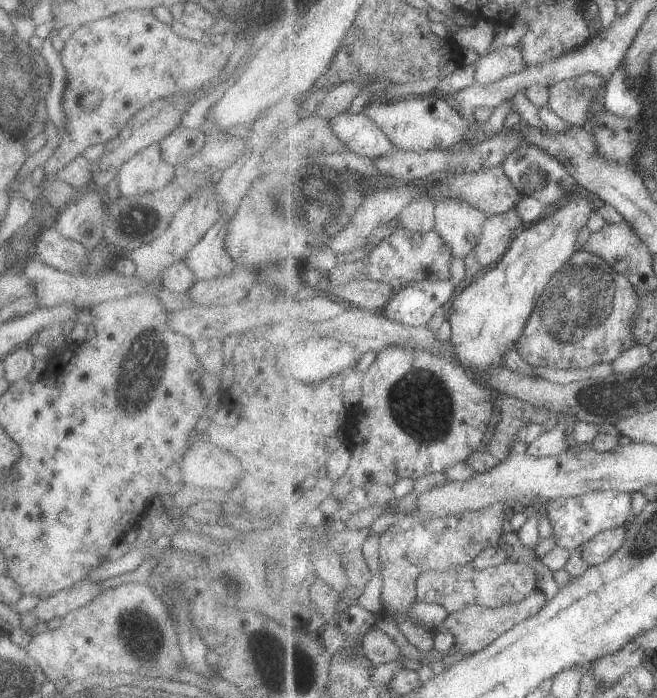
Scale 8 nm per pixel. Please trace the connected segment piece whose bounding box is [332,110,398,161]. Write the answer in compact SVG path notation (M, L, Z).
M342 112L332 120L338 135L350 149L372 161L384 158L386 154L398 150L398 146L390 140L382 127L366 113Z

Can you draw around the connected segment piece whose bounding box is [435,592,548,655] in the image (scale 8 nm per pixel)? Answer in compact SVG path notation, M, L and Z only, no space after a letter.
M534 592L532 596L522 600L518 604L506 605L502 608L492 608L483 606L468 606L466 610L449 613L444 622L435 629L439 632L451 632L455 637L456 646L466 654L478 654L486 650L490 644L494 644L498 638L510 632L515 626L521 625L526 620L534 618L538 612L542 612L548 602L548 596L544 592Z

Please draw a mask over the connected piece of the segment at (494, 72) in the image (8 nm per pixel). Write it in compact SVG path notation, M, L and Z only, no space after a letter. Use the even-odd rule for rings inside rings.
M506 45L481 56L475 63L476 82L488 85L518 72L524 72L528 62L524 50L517 45Z

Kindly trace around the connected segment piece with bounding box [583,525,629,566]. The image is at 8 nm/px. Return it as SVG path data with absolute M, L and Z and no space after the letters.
M628 527L613 528L593 538L584 548L583 559L590 566L598 566L614 558L628 538Z

